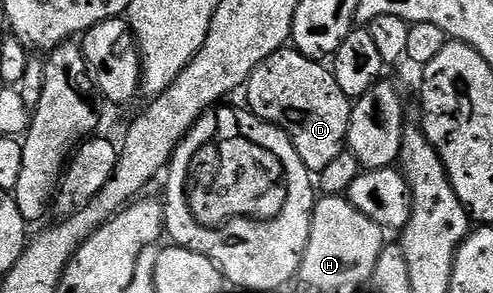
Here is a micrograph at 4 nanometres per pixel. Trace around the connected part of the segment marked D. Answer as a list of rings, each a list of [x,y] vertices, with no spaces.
[[[287,46],[264,58],[244,85],[249,111],[269,124],[285,128],[300,162],[312,174],[330,165],[336,154],[347,151],[346,135],[352,101],[336,86],[333,71],[325,63],[310,60]]]

